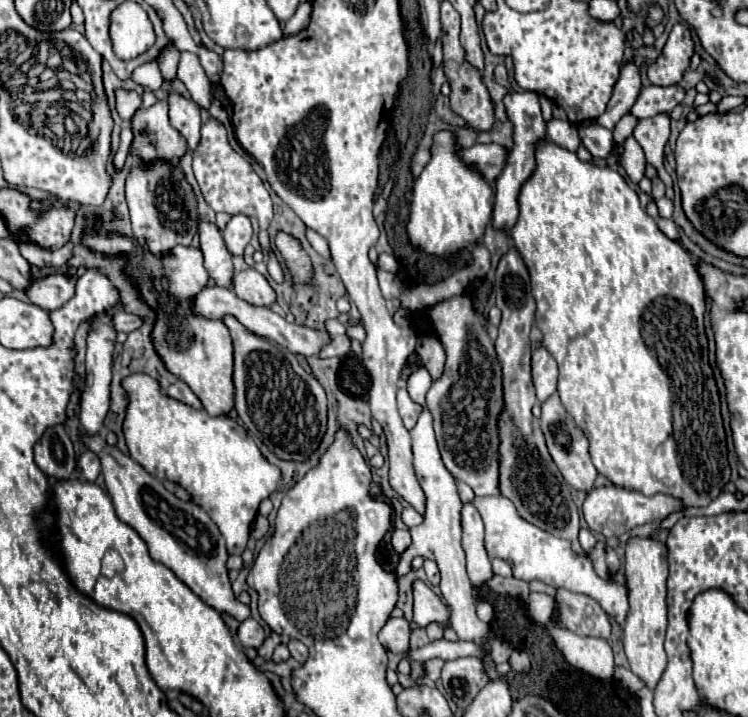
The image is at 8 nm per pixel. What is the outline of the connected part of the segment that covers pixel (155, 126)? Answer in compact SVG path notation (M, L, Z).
M159 100L151 108L139 108L131 118L133 142L129 154L141 162L179 162L187 154L185 138L169 124L168 104Z

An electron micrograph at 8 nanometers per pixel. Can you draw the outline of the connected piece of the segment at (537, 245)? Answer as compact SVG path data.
M549 138L537 142L535 164L537 166L533 174L519 190L519 218L515 226L509 230L509 236L513 238L513 244L531 276L531 290L537 300L537 326L543 332L543 346L559 364L557 392L561 396L563 406L573 416L575 424L585 432L595 468L603 476L607 476L615 486L637 490L645 496L653 496L657 492L677 496L683 500L685 506L707 506L715 496L721 494L723 486L731 478L731 470L727 462L725 430L719 414L717 384L713 380L713 372L707 360L707 338L703 328L703 282L691 262L691 256L675 240L669 240L657 228L655 220L641 208L637 192L629 188L629 184L619 172L607 166L597 166L593 162L581 162L575 152L557 146Z

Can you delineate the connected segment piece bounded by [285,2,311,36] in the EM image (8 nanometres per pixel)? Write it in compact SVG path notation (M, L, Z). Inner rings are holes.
M305 2L305 4L301 4L297 8L297 12L293 14L293 18L285 24L285 36L291 36L291 34L301 32L309 24L309 16L311 16L311 4Z

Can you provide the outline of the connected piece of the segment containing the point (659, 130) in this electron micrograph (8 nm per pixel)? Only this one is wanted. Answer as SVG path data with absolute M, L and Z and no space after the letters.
M657 114L653 118L639 120L639 124L633 132L635 140L641 144L645 156L651 160L651 166L657 168L657 174L665 182L665 186L673 186L671 176L663 168L663 148L669 140L669 134L671 134L669 122L671 122L669 114Z

